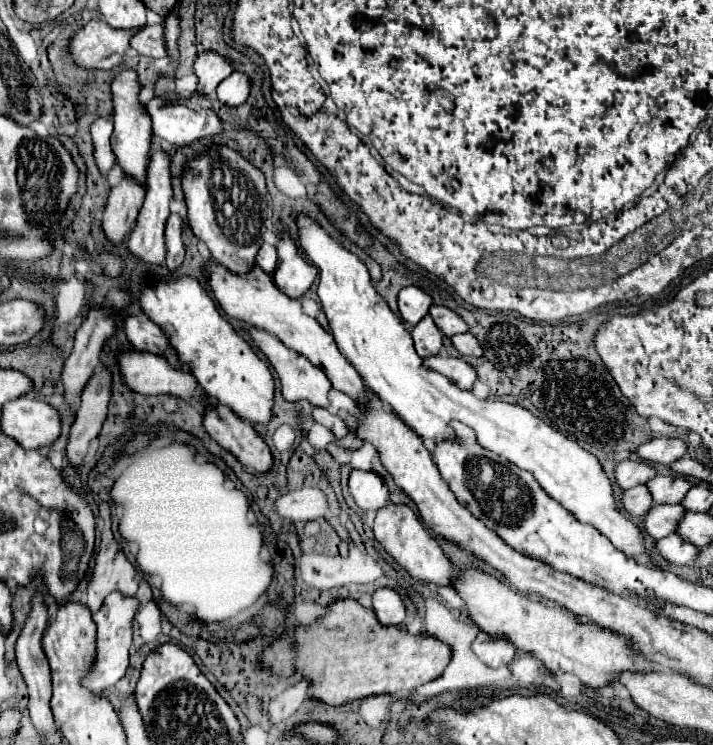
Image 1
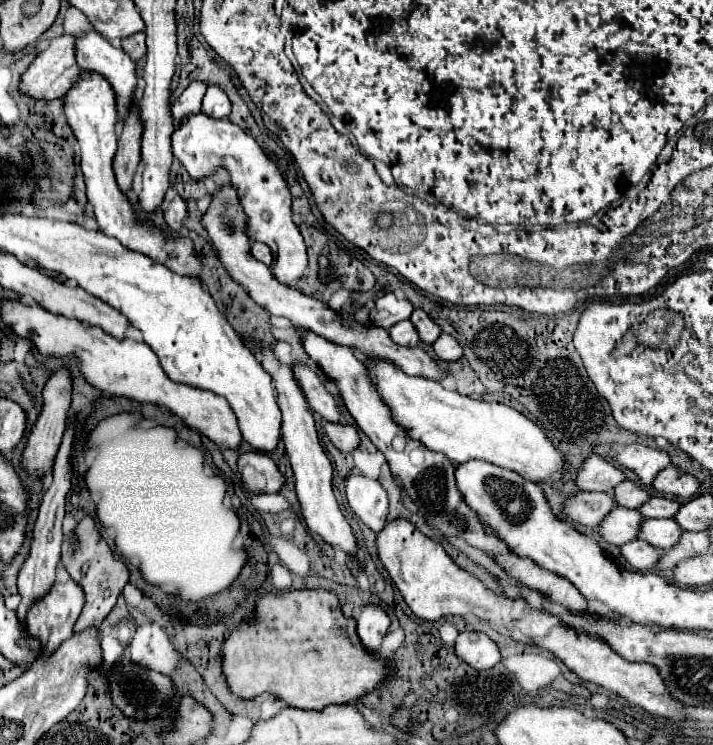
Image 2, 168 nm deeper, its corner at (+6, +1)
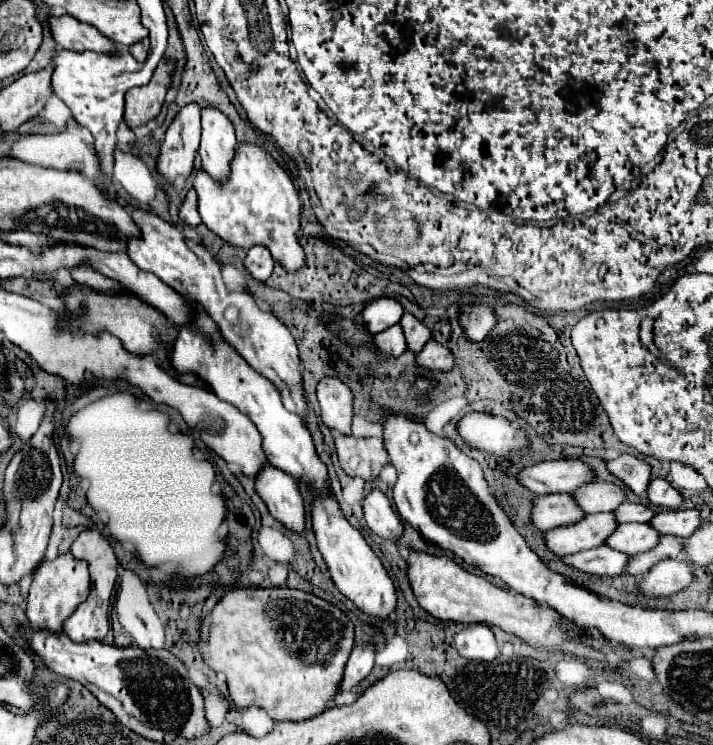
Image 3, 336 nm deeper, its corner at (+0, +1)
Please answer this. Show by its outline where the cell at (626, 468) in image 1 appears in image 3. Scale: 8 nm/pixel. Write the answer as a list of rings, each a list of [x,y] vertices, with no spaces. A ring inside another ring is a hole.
[[[542,461],[522,469],[516,475],[518,483],[534,495],[572,493],[588,481],[594,481],[592,469],[582,461]]]

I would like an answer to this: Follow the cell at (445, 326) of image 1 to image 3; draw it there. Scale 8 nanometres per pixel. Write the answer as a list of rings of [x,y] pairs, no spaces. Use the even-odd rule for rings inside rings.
[[[404,313],[400,323],[402,323],[406,343],[408,343],[408,351],[418,353],[418,349],[422,349],[426,341],[430,341],[430,329],[410,313]]]

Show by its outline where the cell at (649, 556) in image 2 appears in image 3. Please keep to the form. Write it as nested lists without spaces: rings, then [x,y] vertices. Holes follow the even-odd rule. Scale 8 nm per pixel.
[[[600,545],[598,549],[588,549],[588,551],[582,551],[582,553],[566,555],[562,559],[562,563],[578,569],[582,573],[588,573],[588,575],[614,577],[614,575],[624,573],[628,559],[630,557],[626,553],[620,553],[620,551],[608,549],[606,545]]]

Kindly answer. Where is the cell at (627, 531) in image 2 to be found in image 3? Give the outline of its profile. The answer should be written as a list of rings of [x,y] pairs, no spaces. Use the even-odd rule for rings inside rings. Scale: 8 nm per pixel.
[[[612,513],[586,515],[578,523],[554,527],[544,533],[544,545],[550,553],[564,557],[602,545],[608,535],[618,527]]]

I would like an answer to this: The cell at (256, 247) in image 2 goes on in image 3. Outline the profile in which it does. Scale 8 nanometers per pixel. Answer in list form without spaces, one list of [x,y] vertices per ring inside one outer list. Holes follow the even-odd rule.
[[[254,245],[248,249],[246,259],[244,259],[244,267],[246,271],[256,279],[256,281],[266,281],[272,275],[274,269],[274,261],[270,251],[264,245]]]

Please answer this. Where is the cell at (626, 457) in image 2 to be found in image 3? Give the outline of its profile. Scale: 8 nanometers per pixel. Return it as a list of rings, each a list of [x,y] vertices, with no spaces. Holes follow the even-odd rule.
[[[624,453],[618,459],[608,461],[606,467],[632,493],[636,493],[638,497],[646,497],[646,489],[648,489],[648,483],[650,483],[650,465],[646,461]]]

